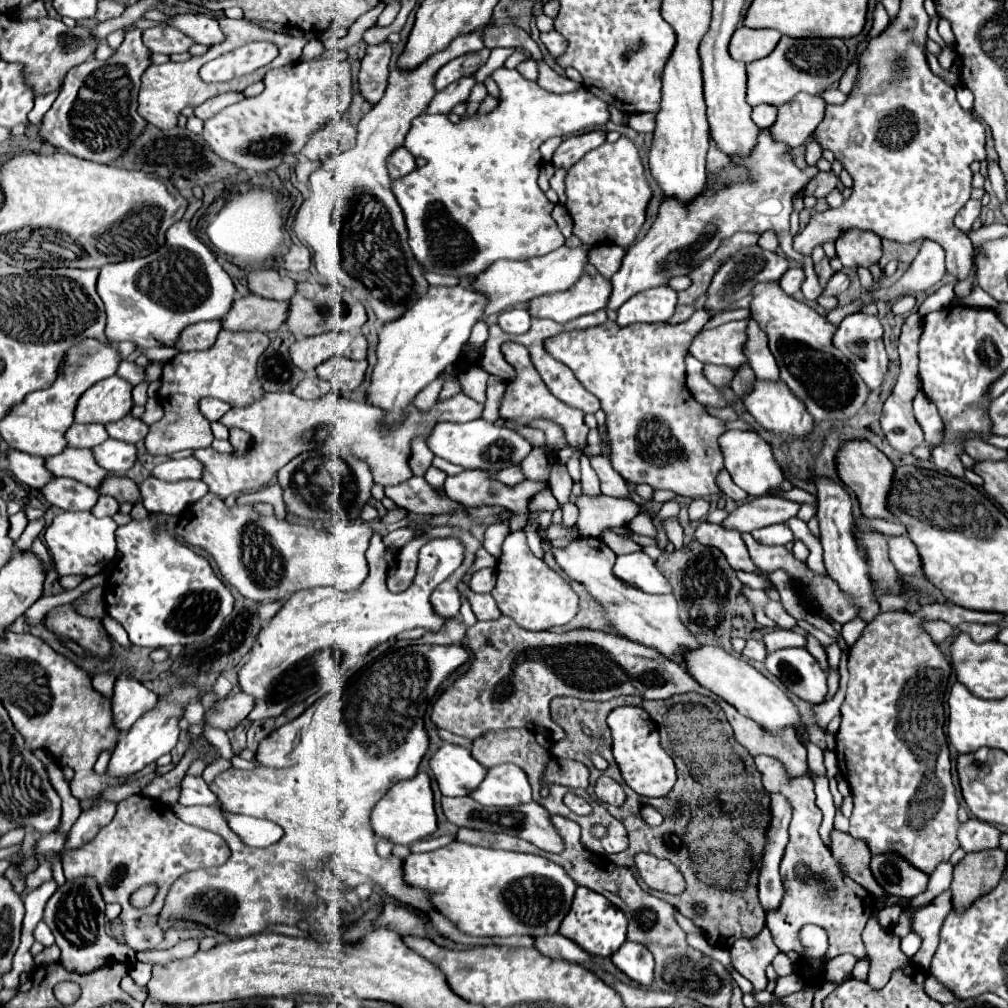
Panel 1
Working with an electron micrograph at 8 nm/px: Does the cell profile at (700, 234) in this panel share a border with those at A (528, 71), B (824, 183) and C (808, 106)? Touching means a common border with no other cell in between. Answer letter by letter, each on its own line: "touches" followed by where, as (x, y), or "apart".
A: apart
B: touches (811, 179)
C: touches (777, 141)

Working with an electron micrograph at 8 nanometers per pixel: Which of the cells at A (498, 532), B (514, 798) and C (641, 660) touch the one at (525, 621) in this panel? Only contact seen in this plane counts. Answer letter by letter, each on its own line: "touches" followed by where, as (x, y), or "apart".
A: touches (502, 544)
B: apart
C: touches (523, 627)

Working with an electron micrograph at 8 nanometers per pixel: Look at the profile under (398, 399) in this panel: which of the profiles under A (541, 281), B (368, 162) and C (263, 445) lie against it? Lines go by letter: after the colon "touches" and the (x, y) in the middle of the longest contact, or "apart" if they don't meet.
A: touches (485, 296)
B: touches (406, 310)
C: touches (385, 413)

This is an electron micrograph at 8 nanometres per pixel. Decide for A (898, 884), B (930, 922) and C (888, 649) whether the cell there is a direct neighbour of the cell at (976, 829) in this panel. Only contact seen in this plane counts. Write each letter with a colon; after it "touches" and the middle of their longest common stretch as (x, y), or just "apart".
A: apart
B: apart
C: touches (957, 835)

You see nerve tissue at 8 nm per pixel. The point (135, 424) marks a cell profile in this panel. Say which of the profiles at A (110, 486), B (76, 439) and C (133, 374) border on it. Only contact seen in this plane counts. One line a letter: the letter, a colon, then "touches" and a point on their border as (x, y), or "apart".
A: apart
B: touches (106, 430)
C: apart

